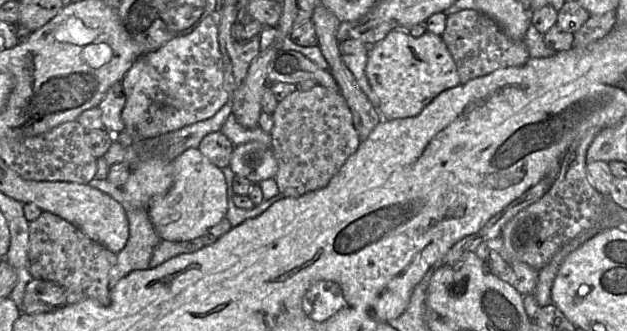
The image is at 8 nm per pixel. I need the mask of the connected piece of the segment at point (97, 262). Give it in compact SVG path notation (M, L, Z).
M43 211L34 221L29 222L28 259L30 273L34 279L54 281L61 285L66 293L67 304L86 299L96 299L102 305L110 305L109 279L117 264L117 254L104 245L93 241L70 222L50 212Z

